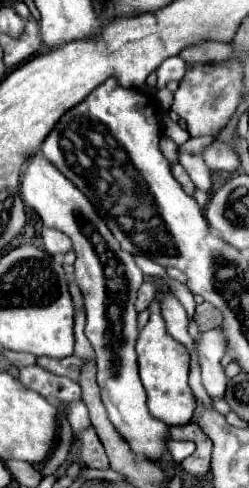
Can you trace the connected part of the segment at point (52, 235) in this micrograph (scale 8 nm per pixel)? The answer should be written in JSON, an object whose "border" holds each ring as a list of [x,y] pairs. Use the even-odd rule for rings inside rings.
{"border":[[[44,228],[42,230],[42,242],[48,254],[66,254],[68,250],[72,250],[72,242],[68,240],[68,236],[64,236],[60,230],[54,228]]]}

